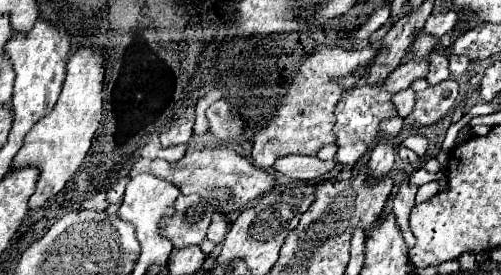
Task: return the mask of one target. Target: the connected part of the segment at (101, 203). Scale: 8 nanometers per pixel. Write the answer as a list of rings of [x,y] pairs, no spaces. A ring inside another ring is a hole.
[[[103,193],[87,199],[82,205],[82,209],[93,209],[93,211],[105,211],[107,209],[107,199]]]

